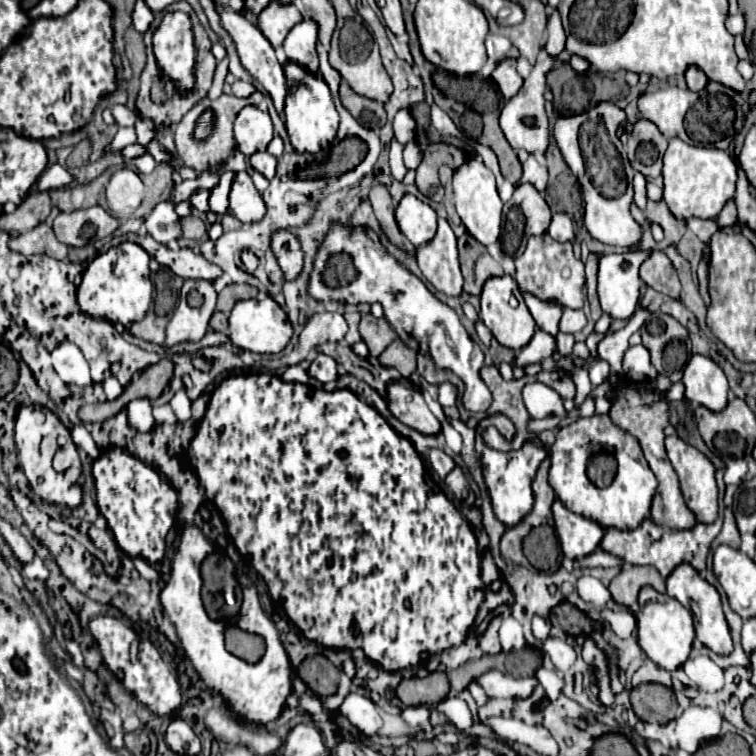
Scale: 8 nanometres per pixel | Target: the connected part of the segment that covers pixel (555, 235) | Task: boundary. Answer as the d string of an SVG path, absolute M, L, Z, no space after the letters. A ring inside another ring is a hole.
M553 214L553 220L551 220L551 226L549 226L549 236L557 242L569 242L573 240L573 222L567 214Z

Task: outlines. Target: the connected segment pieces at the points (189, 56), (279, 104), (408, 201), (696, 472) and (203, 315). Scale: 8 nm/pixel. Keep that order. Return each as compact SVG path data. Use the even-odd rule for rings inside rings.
M167 12L153 34L153 52L163 76L175 80L185 94L193 86L195 46L191 20L185 12Z
M215 4L217 6L217 12L221 16L221 24L223 28L229 32L237 52L239 52L239 58L241 58L241 64L243 68L257 80L263 84L263 88L269 92L269 96L273 98L273 104L277 108L279 114L283 114L283 104L285 104L285 96L287 96L287 80L285 80L285 74L283 74L283 66L279 64L277 56L275 56L275 50L273 46L267 42L267 38L261 34L261 30L249 22L243 14L239 12L227 12L225 6L221 4Z
M411 194L403 196L403 200L399 202L399 206L395 210L395 218L397 218L401 232L415 248L419 248L419 246L431 242L431 238L435 238L437 214L429 204L421 202L419 198L415 198Z
M667 436L665 438L665 448L667 448L667 456L679 476L679 484L681 484L681 492L683 498L689 506L689 510L695 514L697 522L715 522L719 506L717 506L717 484L715 484L715 476L713 476L713 464L709 462L709 458L705 454L701 454L697 448L687 446L679 436Z
M185 280L179 306L167 324L165 346L179 342L199 342L209 326L211 314L215 312L217 292L209 280ZM191 296L197 296L197 304L191 304Z

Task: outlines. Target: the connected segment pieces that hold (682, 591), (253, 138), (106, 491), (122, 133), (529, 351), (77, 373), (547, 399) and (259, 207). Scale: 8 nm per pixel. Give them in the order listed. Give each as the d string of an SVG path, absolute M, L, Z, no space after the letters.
M679 564L673 574L667 578L667 594L675 600L679 600L683 606L691 609L693 613L695 638L705 644L707 648L711 648L715 654L721 654L721 656L727 656L733 652L733 642L731 642L731 634L729 634L729 626L727 626L727 620L723 616L723 610L721 610L721 596L719 592L709 584L705 582L697 570L689 564Z
M245 106L235 120L235 140L237 148L251 156L255 152L267 150L267 144L273 138L271 116L257 106Z
M112 446L93 464L93 478L97 490L97 506L111 528L117 546L131 558L143 556L145 560L159 562L165 556L165 536L175 522L177 494L161 474L139 462L139 458Z
M119 128L119 132L115 134L115 138L105 146L105 154L109 154L109 152L121 152L125 146L133 144L135 140L137 140L135 128Z
M537 330L535 336L531 338L531 342L519 352L519 356L513 360L513 364L517 366L527 366L527 364L533 364L533 362L539 362L543 358L549 358L553 352L557 350L557 342L555 342L555 336L543 332L543 330Z
M62 342L51 352L51 356L55 371L66 384L85 386L91 382L87 360L73 342Z
M541 382L525 384L523 400L525 400L525 406L527 406L531 418L547 418L547 416L563 416L565 414L561 396L553 388L549 388Z
M243 170L235 174L235 182L231 186L229 210L241 222L257 222L265 216L265 204L257 188L253 186L251 176Z

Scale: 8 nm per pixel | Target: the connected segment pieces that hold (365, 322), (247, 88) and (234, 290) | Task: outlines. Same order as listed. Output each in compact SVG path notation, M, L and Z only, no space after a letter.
M365 314L359 324L359 332L363 336L363 342L369 348L369 358L375 362L379 354L397 338L395 330L385 318L373 318L371 314Z
M235 80L235 84L233 84L233 94L235 94L235 96L247 98L247 96L251 96L253 92L255 92L255 86L253 86L253 84L243 82L243 80Z
M229 284L219 292L217 298L217 310L229 314L235 306L235 302L239 300L247 300L247 298L255 298L257 296L257 288L255 286L247 286L247 284Z

